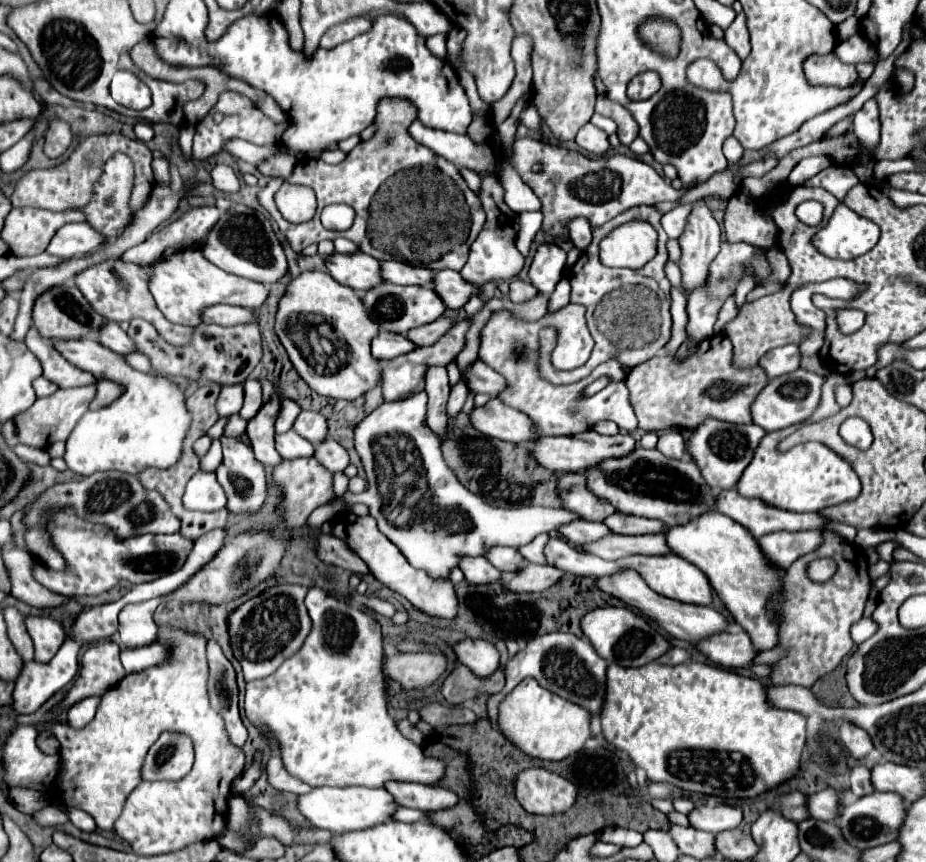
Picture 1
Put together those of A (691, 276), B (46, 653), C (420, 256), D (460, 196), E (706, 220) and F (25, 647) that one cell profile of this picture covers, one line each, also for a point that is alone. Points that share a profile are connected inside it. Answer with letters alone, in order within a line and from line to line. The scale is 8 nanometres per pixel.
A E
B
C D
F

